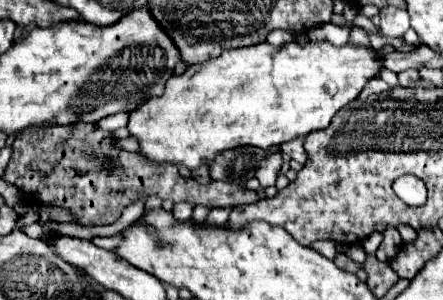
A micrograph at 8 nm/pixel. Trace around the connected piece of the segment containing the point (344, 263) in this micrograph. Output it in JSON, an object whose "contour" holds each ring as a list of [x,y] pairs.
{"contour":[[[338,253],[338,255],[336,255],[336,259],[334,259],[334,263],[336,263],[340,269],[350,271],[350,273],[356,273],[358,269],[362,269],[362,265],[360,265],[360,263],[352,261],[352,259],[350,259],[348,255],[344,255],[344,253]]]}

